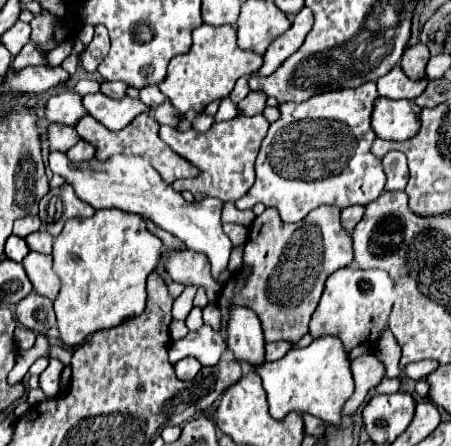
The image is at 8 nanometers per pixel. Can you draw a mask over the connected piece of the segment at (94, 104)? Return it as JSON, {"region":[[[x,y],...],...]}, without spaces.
{"region":[[[102,93],[86,95],[84,107],[86,107],[88,115],[98,119],[102,125],[106,125],[112,131],[124,129],[136,115],[150,111],[150,107],[146,107],[140,99],[134,99],[134,97],[126,95],[124,99],[114,101],[114,99],[104,97]]]}

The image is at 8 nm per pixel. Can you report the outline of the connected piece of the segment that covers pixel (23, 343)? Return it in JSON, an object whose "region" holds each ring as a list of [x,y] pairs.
{"region":[[[22,325],[16,327],[14,335],[16,335],[16,343],[18,343],[20,349],[30,349],[34,345],[34,341],[36,341],[36,335],[30,329],[24,329]]]}

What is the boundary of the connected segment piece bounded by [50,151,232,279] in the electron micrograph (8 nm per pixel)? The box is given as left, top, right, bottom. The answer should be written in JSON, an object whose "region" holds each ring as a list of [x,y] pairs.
{"region":[[[52,151],[50,169],[52,173],[64,177],[64,181],[76,189],[76,195],[88,205],[92,205],[94,209],[116,207],[126,213],[142,215],[144,219],[150,219],[152,223],[156,223],[160,229],[178,237],[188,249],[206,253],[212,263],[214,279],[218,279],[220,271],[228,267],[232,243],[222,231],[220,215],[222,215],[224,203],[220,199],[208,197],[202,201],[186,203],[184,197],[176,193],[168,183],[164,183],[162,177],[154,171],[154,167],[138,155],[116,155],[116,157],[108,157],[106,161],[98,161],[96,157],[92,157],[82,163],[72,163],[66,157],[66,153]]]}

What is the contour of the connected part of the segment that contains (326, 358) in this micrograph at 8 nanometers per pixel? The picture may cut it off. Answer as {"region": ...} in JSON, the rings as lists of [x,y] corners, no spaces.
{"region":[[[338,337],[314,339],[308,347],[294,347],[286,357],[264,363],[258,369],[262,385],[268,393],[270,415],[284,419],[288,413],[310,413],[328,425],[338,427],[342,423],[342,405],[354,393],[354,379],[350,373],[350,359]]]}

